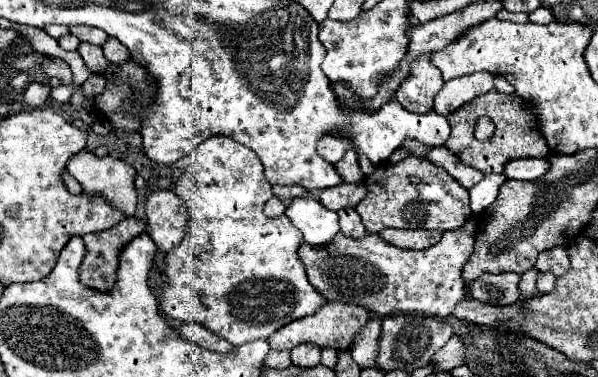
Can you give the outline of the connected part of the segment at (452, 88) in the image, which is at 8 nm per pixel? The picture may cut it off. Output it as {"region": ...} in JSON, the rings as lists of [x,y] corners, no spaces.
{"region":[[[473,72],[471,76],[461,76],[447,82],[435,96],[433,106],[437,114],[449,114],[461,104],[467,104],[469,100],[491,90],[495,90],[495,76],[489,72]]]}

